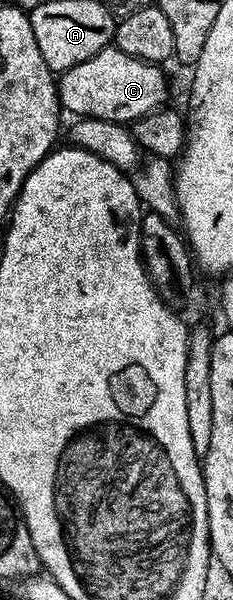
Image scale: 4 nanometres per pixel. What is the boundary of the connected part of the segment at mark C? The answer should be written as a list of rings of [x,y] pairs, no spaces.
[[[114,46],[102,48],[93,58],[73,66],[58,77],[59,103],[75,118],[108,120],[130,125],[168,103],[169,81],[158,64],[146,64]]]

